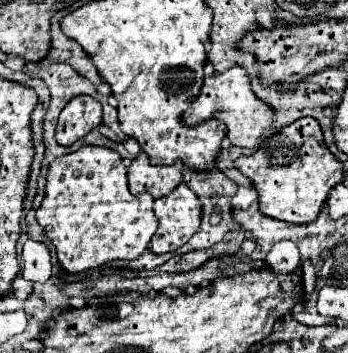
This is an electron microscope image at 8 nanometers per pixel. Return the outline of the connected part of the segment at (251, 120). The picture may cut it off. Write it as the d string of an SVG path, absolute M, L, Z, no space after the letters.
M235 65L225 73L215 73L211 77L205 77L203 91L199 93L199 97L191 103L191 107L185 113L185 121L189 125L201 123L203 119L211 119L211 117L215 117L227 125L227 137L229 137L231 145L257 149L263 141L265 131L269 131L273 125L275 111L253 93L247 71L241 65Z

